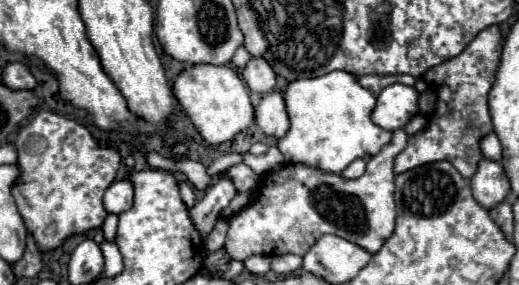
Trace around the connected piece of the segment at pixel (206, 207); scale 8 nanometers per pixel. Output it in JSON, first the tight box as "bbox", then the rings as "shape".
{"bbox":[190,174,238,238],"shape":[[[220,174],[218,182],[212,184],[206,190],[204,198],[196,202],[196,206],[190,210],[190,214],[192,214],[194,226],[202,234],[202,238],[206,238],[210,234],[210,230],[214,228],[214,224],[220,216],[220,210],[226,208],[236,194],[238,194],[238,190],[236,190],[232,178],[228,178],[226,174]]]}

